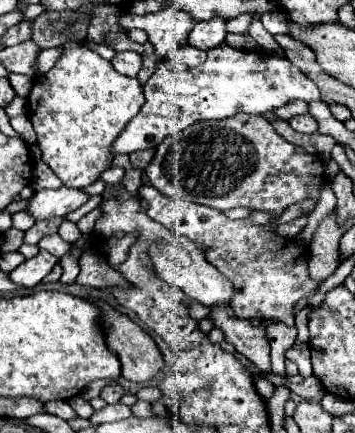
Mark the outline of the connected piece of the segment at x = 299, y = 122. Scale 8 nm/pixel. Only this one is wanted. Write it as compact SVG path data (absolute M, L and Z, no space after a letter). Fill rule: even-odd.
M310 115L292 117L292 119L288 119L288 125L290 125L294 131L300 131L300 133L314 133L314 131L316 131L316 121L314 121Z

